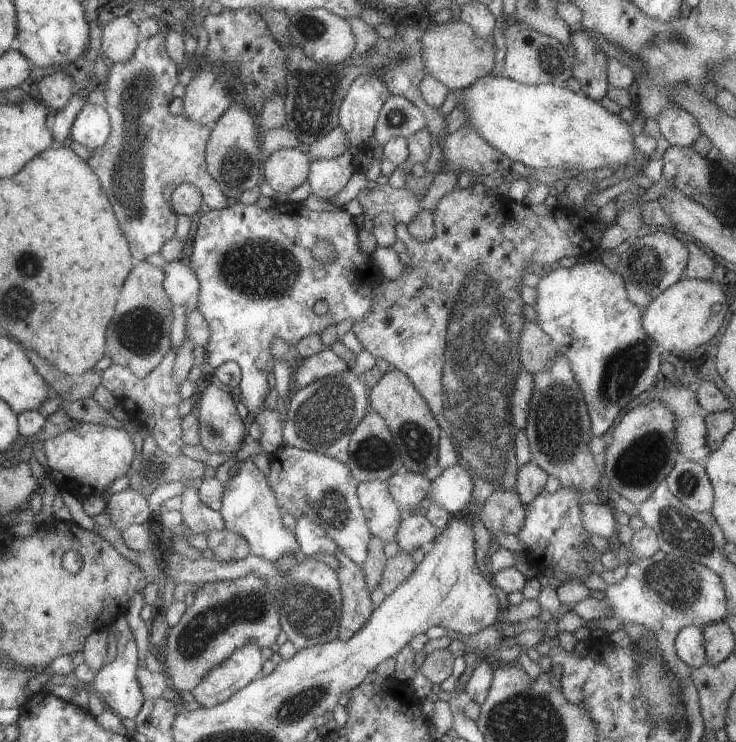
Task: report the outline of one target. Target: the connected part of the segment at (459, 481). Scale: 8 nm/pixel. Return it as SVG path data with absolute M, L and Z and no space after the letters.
M458 462L444 469L440 476L431 481L428 500L442 506L448 514L460 513L466 510L474 486L470 472L462 462Z

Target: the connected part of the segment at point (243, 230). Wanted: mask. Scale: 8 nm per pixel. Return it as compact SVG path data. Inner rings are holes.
M238 201L224 209L204 212L198 225L189 267L197 275L201 287L197 310L203 315L211 331L208 344L204 347L205 353L208 353L208 363L212 370L229 361L235 362L242 369L242 381L236 391L237 399L244 403L249 412L255 413L255 422L262 432L261 447L272 456L283 445L285 416L278 410L261 410L270 393L268 377L274 366L271 342L274 342L274 338L282 338L288 344L296 346L304 336L321 334L328 326L337 325L342 320L360 322L364 314L370 312L374 296L372 292L381 271L374 264L373 258L360 250L358 228L353 216L342 208L331 212L317 212L302 202L294 202L276 203L274 208L261 210L256 203L244 205ZM316 242L332 244L336 256L326 262L316 260L312 254L312 246ZM318 300L328 304L327 314L318 316L314 312L314 304Z

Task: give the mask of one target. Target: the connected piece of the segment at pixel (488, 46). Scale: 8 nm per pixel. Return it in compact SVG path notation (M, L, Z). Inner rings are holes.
M459 19L444 23L432 22L422 36L422 58L426 64L426 75L433 76L453 92L472 86L478 78L491 74L496 65L495 56L494 43L488 38L480 38L469 24Z

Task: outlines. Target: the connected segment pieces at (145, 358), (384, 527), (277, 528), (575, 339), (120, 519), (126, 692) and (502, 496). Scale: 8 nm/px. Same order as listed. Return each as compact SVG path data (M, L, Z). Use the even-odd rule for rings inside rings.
M147 261L135 262L116 304L112 326L106 332L108 355L113 363L127 367L137 378L145 378L163 362L172 349L173 305L164 291L165 273Z
M380 480L357 482L358 500L368 526L372 531L372 534L376 534L376 538L380 538L384 544L396 541L396 532L398 532L398 526L402 522L405 514L401 514L401 507L394 500L394 497L390 494L389 488L386 482L380 482Z
M252 461L236 464L230 473L230 479L223 484L221 514L225 529L237 533L250 546L251 553L264 561L276 562L286 552L294 554L300 549L296 535L282 524L281 508L277 496L269 486L267 478Z
M593 254L568 268L560 267L554 271L547 269L536 290L538 300L533 308L538 315L537 323L553 338L559 353L570 362L574 378L588 407L592 434L602 436L610 426L615 425L614 420L628 402L654 385L663 361L663 349L646 334L642 324L643 310L628 298L622 276L606 267L600 256Z
M126 489L106 499L106 516L110 515L114 527L126 529L131 525L147 525L152 518L148 497L137 489Z
M128 632L128 634L122 634L122 640L120 640L120 642L122 642L122 646L126 646L126 648L118 648L114 661L105 664L96 673L91 685L91 690L99 696L105 707L113 710L123 719L130 718L130 720L132 720L136 718L136 715L140 712L146 698L142 694L140 684L138 684L138 678L136 678L136 670L138 670L139 666L136 639L134 639L134 635Z
M516 489L498 490L482 506L478 518L491 533L493 541L500 534L518 534L526 524L527 506L518 498Z

